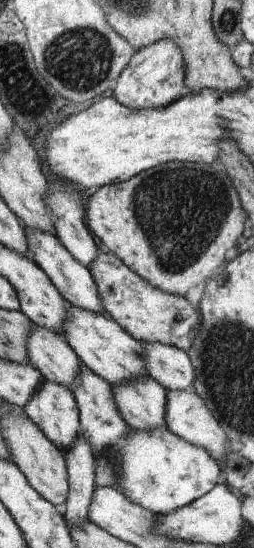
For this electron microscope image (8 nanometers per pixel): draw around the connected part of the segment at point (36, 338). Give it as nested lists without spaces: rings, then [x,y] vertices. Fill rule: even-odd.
[[[34,325],[27,350],[29,363],[45,380],[66,385],[73,391],[82,364],[63,334]]]

